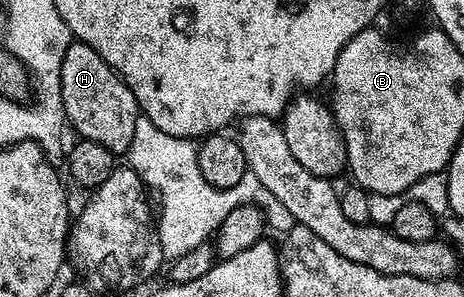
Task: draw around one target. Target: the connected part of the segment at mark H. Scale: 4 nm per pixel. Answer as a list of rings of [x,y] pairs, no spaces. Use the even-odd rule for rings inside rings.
[[[75,40],[65,54],[61,66],[61,96],[66,121],[71,130],[73,128],[79,133],[80,139],[101,144],[116,156],[126,155],[141,115],[139,105],[114,68],[105,64],[105,60],[101,60],[101,56],[84,42]]]

